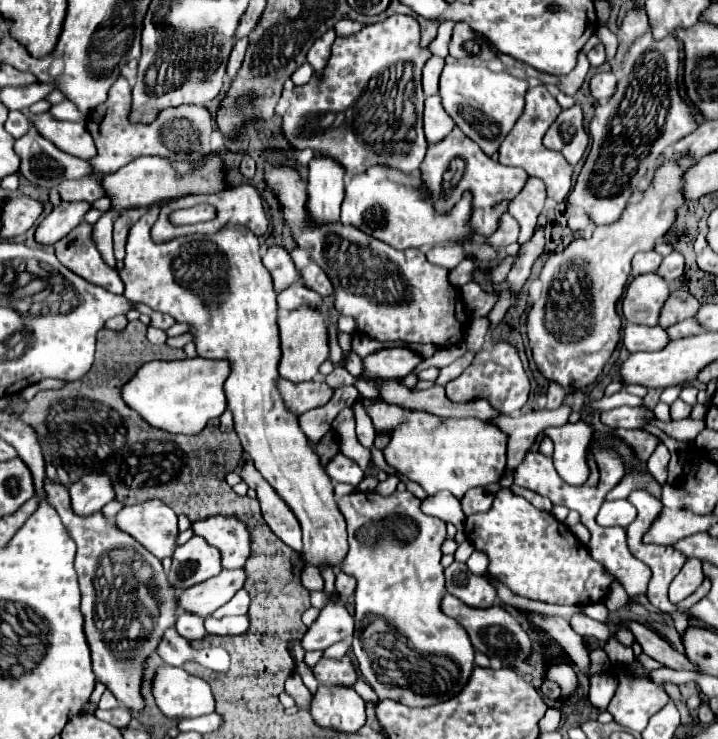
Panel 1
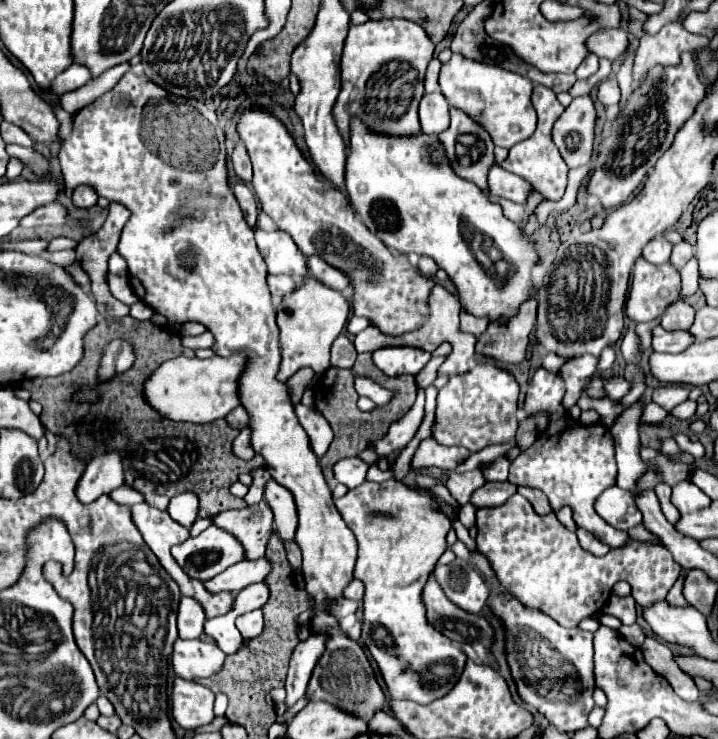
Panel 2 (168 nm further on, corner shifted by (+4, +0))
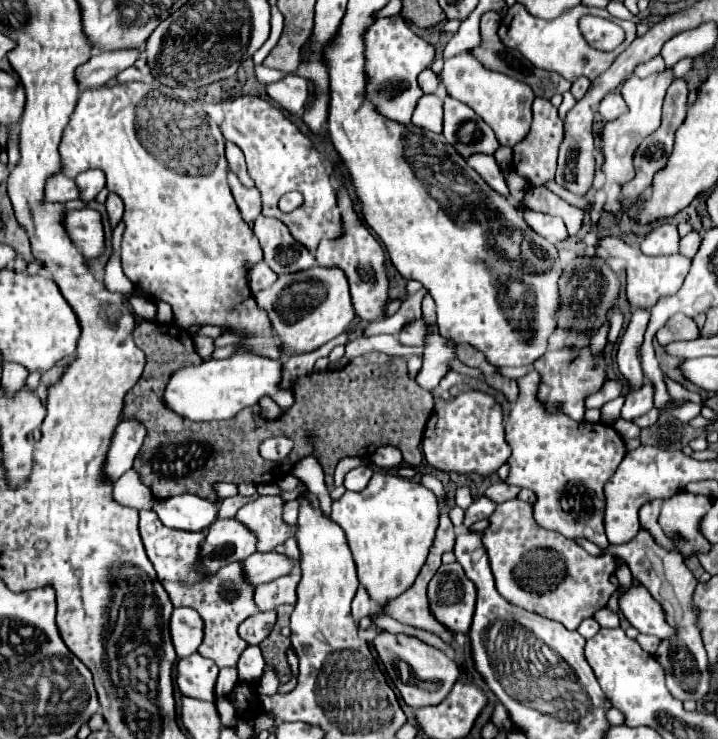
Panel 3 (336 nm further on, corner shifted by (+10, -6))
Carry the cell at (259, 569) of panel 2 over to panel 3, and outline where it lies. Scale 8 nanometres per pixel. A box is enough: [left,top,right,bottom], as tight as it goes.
[243,551,299,585]

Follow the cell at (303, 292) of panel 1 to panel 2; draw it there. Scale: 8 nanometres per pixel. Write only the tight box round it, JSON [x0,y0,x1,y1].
[267,275,295,299]

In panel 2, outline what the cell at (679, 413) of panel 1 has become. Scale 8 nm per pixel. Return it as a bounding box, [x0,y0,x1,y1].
[671,401,697,419]

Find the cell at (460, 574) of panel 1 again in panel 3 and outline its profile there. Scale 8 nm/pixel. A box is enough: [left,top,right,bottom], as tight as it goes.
[429,563,477,633]

